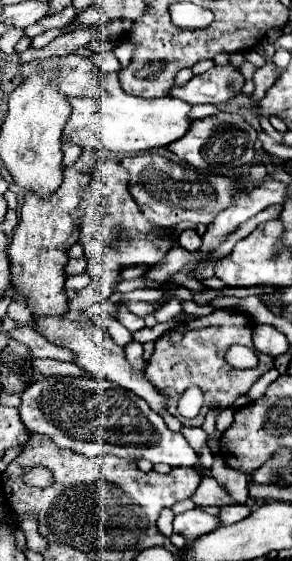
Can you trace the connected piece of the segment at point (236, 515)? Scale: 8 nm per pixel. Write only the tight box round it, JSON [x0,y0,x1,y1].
[218,505,250,525]

